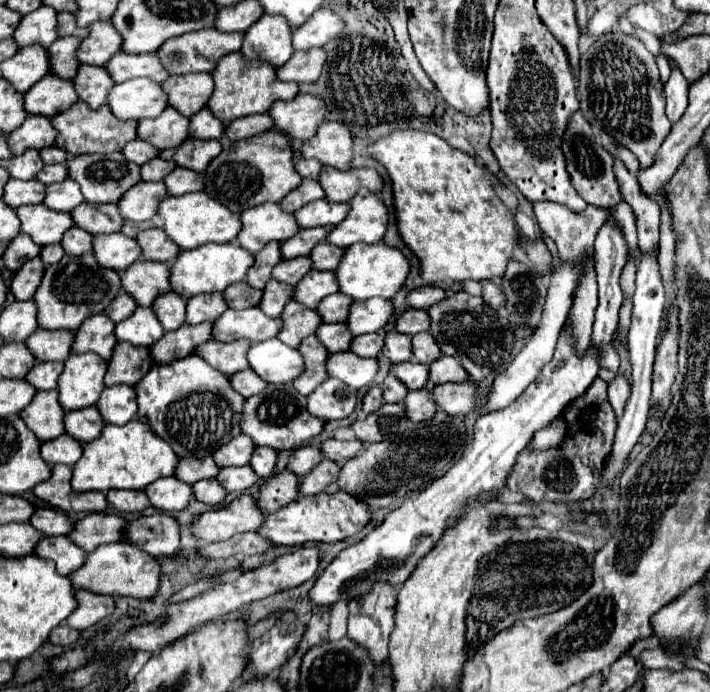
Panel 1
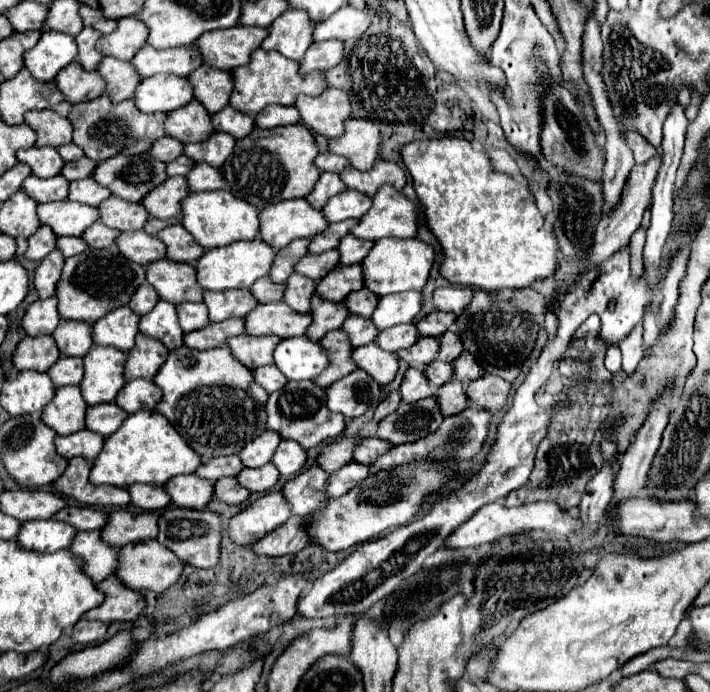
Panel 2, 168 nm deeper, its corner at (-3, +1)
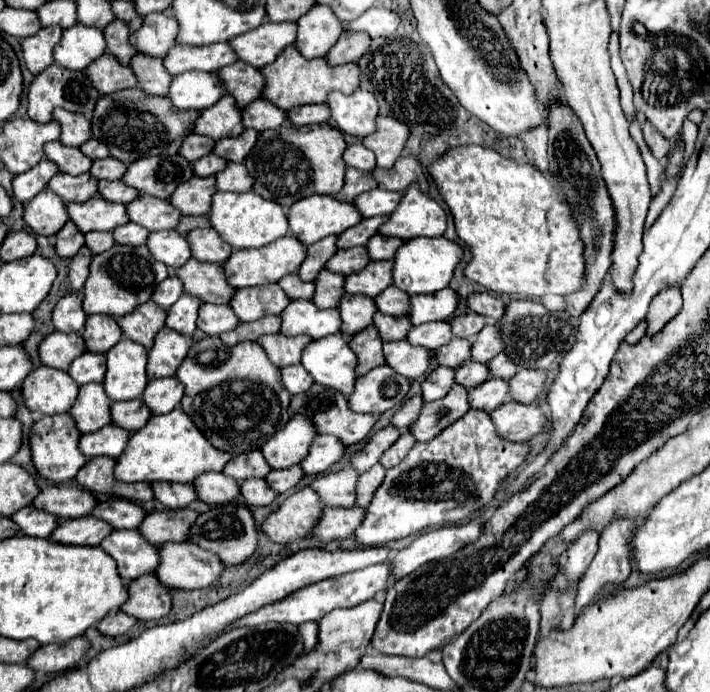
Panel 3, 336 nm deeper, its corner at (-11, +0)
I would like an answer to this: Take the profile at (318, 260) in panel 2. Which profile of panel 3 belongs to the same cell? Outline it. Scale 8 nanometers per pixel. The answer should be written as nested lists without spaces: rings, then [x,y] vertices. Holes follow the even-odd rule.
[[[355,246],[349,250],[339,250],[339,254],[335,254],[335,258],[331,258],[331,262],[327,262],[327,268],[337,272],[337,274],[353,274],[363,270],[367,264],[371,262],[369,252],[365,246]]]

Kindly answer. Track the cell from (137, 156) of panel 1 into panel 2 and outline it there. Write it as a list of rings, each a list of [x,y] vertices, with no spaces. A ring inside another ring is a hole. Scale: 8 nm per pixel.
[[[161,137],[155,141],[155,145],[151,145],[149,153],[153,159],[157,161],[173,161],[175,157],[179,157],[183,151],[183,143],[175,141],[173,137]]]

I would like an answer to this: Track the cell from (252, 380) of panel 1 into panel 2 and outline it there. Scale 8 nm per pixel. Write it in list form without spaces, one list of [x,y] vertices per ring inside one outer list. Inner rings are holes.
[[[263,365],[263,367],[253,369],[253,379],[267,393],[273,393],[275,389],[281,389],[287,383],[287,379],[283,379],[283,373],[279,373],[279,369],[275,369],[275,365]]]

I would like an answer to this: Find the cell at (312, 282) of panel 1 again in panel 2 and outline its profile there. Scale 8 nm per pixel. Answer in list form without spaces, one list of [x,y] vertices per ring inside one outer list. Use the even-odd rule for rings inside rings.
[[[339,265],[317,283],[315,293],[327,301],[339,303],[343,301],[343,297],[347,297],[347,293],[357,291],[361,287],[363,287],[363,273],[359,265],[349,265],[349,267]]]

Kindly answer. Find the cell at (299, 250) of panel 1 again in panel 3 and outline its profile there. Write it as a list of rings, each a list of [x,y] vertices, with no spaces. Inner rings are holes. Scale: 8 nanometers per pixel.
[[[375,216],[375,218],[363,218],[357,226],[351,226],[343,234],[339,234],[339,248],[353,248],[353,246],[365,246],[379,230],[383,222],[387,222],[389,216]]]

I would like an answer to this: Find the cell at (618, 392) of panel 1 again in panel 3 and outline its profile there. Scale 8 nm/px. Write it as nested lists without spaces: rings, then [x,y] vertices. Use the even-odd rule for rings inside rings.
[[[667,286],[663,288],[649,306],[647,312],[647,334],[657,334],[677,312],[681,310],[681,288],[675,286]]]

